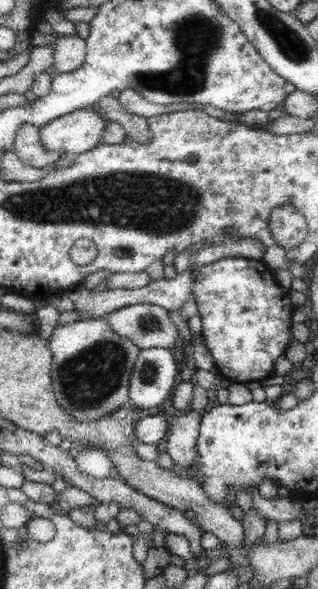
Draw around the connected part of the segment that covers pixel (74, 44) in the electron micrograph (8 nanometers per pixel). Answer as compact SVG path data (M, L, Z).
M38 30L32 32L32 44L35 47L52 44L54 47L53 69L58 74L66 75L77 70L85 62L86 42L75 34L60 36L54 33L52 36L41 34Z

